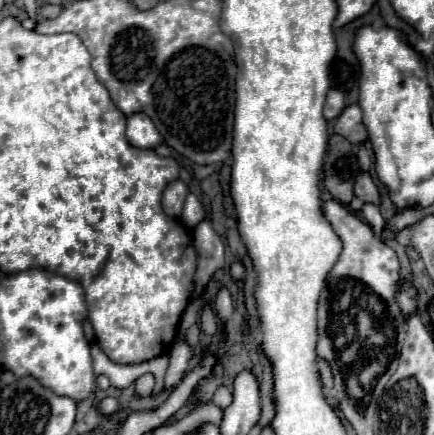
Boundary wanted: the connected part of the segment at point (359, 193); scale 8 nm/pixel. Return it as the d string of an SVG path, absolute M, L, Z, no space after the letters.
M360 172L354 184L354 196L362 202L372 202L372 204L380 204L380 190L376 186L376 182L372 180L370 172Z

